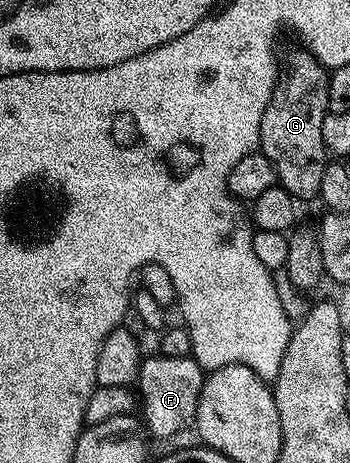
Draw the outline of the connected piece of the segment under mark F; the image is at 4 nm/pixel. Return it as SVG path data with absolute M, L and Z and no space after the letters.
M191 355L146 356L141 362L141 369L137 372L135 382L135 389L139 394L139 413L141 409L140 416L143 418L144 428L157 437L173 437L188 421L190 424L197 416L199 395L205 386L206 376L206 370L202 369L200 363Z

